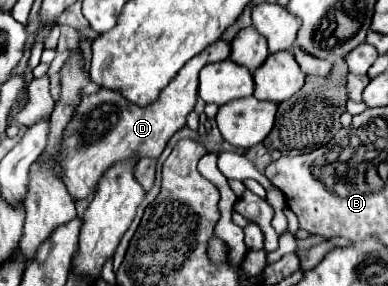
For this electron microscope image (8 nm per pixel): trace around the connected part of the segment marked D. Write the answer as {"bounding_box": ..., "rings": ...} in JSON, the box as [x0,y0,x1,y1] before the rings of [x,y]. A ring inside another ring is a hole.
{"bounding_box":[61,38,229,200],"rings":[[[219,38],[211,48],[205,48],[195,60],[189,60],[163,88],[159,94],[159,100],[155,104],[149,104],[147,108],[139,108],[137,104],[131,104],[119,96],[119,92],[103,90],[99,94],[83,98],[79,104],[79,116],[73,116],[71,124],[67,126],[65,138],[63,138],[63,152],[61,152],[61,164],[63,164],[63,180],[67,190],[75,200],[85,198],[99,182],[101,174],[115,164],[117,160],[129,158],[129,156],[151,156],[157,158],[165,150],[169,138],[185,126],[185,120],[189,112],[195,108],[197,102],[197,78],[199,70],[209,62],[219,62],[229,58],[229,42]]]}

